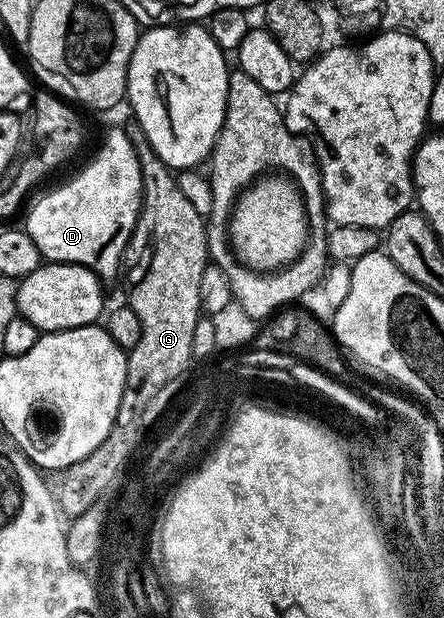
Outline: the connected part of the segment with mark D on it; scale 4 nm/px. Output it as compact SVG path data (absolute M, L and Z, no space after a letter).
M118 127L107 131L102 146L94 153L94 158L75 177L70 177L63 185L48 190L31 207L24 228L47 262L82 265L85 269L91 269L100 279L117 278L122 268L122 256L138 222L141 206L142 172L138 156L125 128Z

